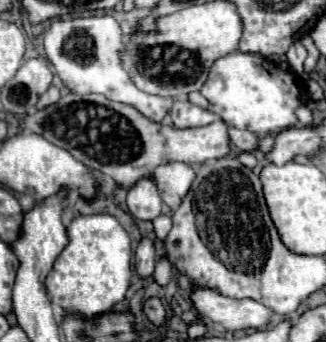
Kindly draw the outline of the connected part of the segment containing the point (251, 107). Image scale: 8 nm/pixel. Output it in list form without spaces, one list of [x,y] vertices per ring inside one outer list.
[[[230,53],[218,59],[200,91],[210,103],[212,111],[220,115],[228,125],[248,129],[260,139],[296,127],[296,109],[304,105],[304,85],[292,71],[278,69],[274,63],[258,53]]]

